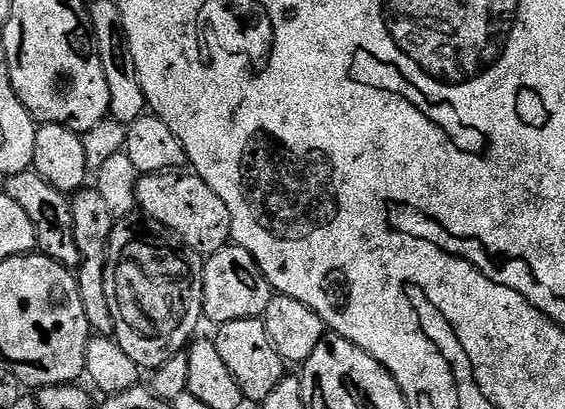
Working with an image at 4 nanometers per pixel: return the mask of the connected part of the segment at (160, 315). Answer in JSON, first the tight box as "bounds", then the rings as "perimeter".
{"bounds":[105,212,205,372],"perimeter":[[[134,212],[128,218],[118,218],[114,221],[109,241],[109,258],[105,261],[105,287],[111,316],[114,318],[113,334],[118,345],[135,365],[152,372],[190,345],[191,339],[198,333],[197,325],[203,322],[205,312],[204,267],[202,255],[183,252],[182,247],[175,241],[174,234],[154,218]]]}

